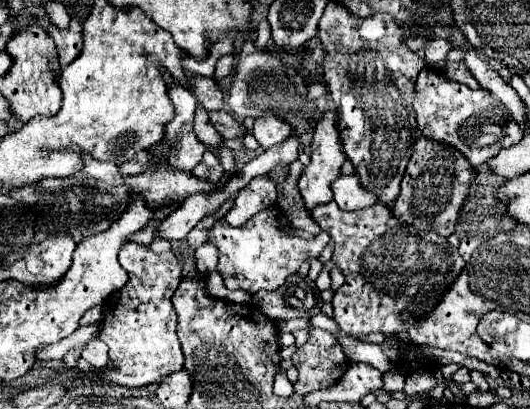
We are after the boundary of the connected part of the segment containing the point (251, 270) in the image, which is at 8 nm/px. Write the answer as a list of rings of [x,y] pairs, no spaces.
[[[264,209],[258,215],[254,215],[250,221],[246,221],[242,227],[230,227],[224,219],[218,219],[212,229],[208,229],[206,235],[206,243],[214,245],[218,249],[218,265],[216,271],[222,275],[226,289],[244,289],[248,293],[258,293],[260,289],[264,291],[274,291],[278,289],[290,275],[294,275],[298,271],[298,267],[306,261],[306,259],[318,259],[320,253],[324,251],[326,243],[330,241],[330,235],[320,233],[312,239],[302,239],[302,237],[290,237],[286,239],[286,235],[282,235],[276,227],[274,227],[274,209]]]

